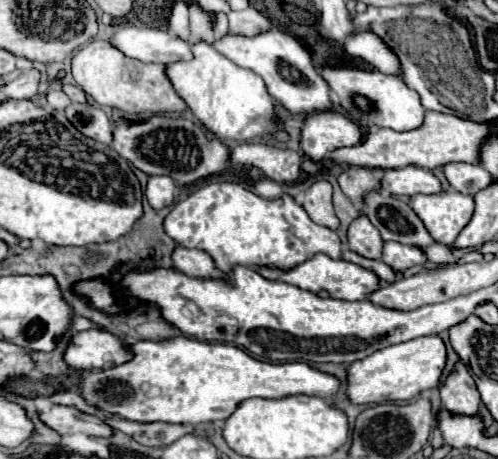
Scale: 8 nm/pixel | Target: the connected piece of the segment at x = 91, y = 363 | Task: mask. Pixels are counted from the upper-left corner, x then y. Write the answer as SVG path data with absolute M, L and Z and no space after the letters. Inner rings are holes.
M74 316L71 330L79 332L73 336L71 344L65 350L65 362L75 370L93 370L93 368L113 368L125 364L133 358L131 348L115 334L101 328L89 319ZM91 329L93 330L87 330Z

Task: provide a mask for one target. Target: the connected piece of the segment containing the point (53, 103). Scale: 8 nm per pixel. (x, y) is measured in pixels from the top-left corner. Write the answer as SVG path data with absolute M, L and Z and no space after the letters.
M49 90L47 92L47 102L55 110L65 110L71 104L71 100L67 98L67 94L63 90Z

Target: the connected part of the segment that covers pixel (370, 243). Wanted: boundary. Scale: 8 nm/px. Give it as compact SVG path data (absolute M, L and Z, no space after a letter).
M359 216L357 220L351 222L349 232L349 248L365 258L373 258L379 260L381 258L381 250L383 250L383 240L379 236L379 230L371 224L371 220L367 216Z

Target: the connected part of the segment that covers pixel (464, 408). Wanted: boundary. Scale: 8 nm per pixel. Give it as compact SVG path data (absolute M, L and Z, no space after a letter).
M457 362L455 372L441 386L441 404L453 416L477 416L481 398L463 362Z

